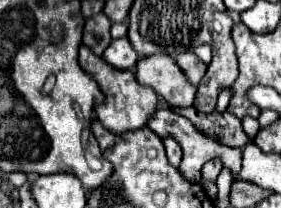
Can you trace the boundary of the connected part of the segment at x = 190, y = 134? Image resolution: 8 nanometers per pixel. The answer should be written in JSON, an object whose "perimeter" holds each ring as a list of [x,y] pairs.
{"perimeter":[[[164,107],[164,109],[158,109],[158,111],[148,119],[146,125],[148,125],[148,129],[152,129],[156,135],[170,135],[170,137],[174,137],[174,139],[180,143],[183,156],[179,171],[183,177],[191,183],[197,183],[197,177],[199,177],[201,168],[208,159],[218,158],[222,162],[223,167],[230,167],[230,169],[232,169],[232,175],[236,175],[236,173],[240,171],[240,167],[242,167],[242,149],[232,149],[232,147],[226,147],[226,145],[222,145],[222,143],[216,143],[214,139],[206,139],[206,135],[202,135],[200,131],[196,131],[194,125],[192,125],[188,119],[184,119],[184,117],[180,117],[180,115],[174,115],[174,113],[172,113],[170,109],[166,109],[166,107]]]}

